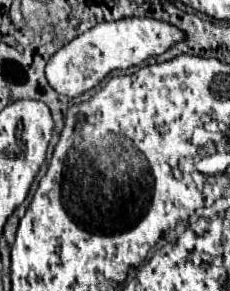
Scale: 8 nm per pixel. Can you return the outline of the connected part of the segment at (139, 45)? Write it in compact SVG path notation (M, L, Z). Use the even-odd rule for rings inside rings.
M130 17L130 19L110 21L110 23L98 23L86 33L74 37L70 43L66 43L60 51L56 51L50 57L46 65L46 79L48 83L52 83L56 91L66 91L68 97L76 97L92 89L94 85L98 85L110 71L140 65L148 57L162 55L172 45L184 39L186 35L178 27L156 19Z

